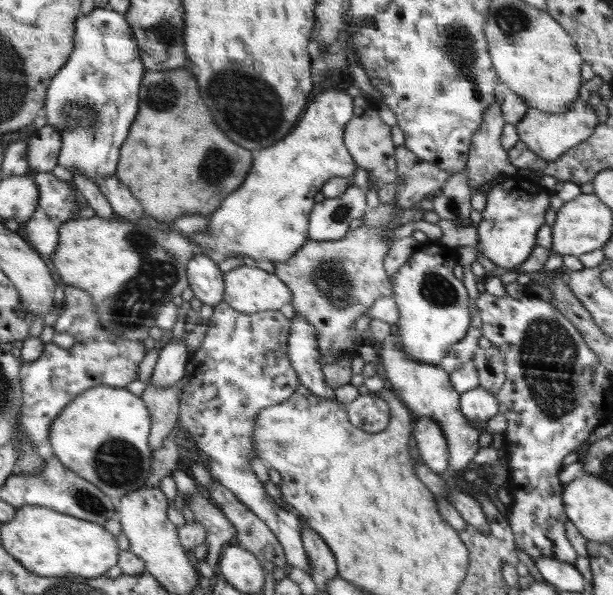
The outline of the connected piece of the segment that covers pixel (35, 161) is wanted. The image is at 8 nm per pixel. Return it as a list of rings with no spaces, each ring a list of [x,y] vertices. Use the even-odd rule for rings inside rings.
[[[47,124],[39,129],[28,143],[31,173],[53,172],[62,147],[61,133]]]

